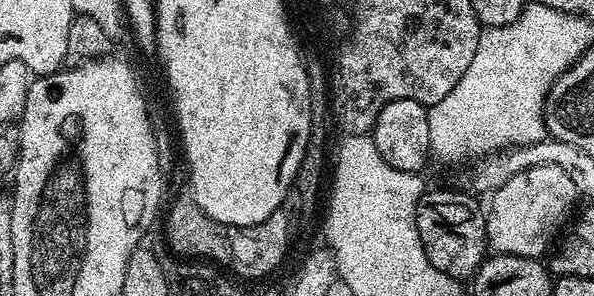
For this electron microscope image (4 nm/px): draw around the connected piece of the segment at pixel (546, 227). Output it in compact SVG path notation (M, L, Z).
M538 165L513 175L490 194L489 200L491 206L488 204L485 209L488 246L495 253L539 259L544 256L543 252L546 254L556 244L569 218L576 212L577 194L573 179L569 179L561 167Z

